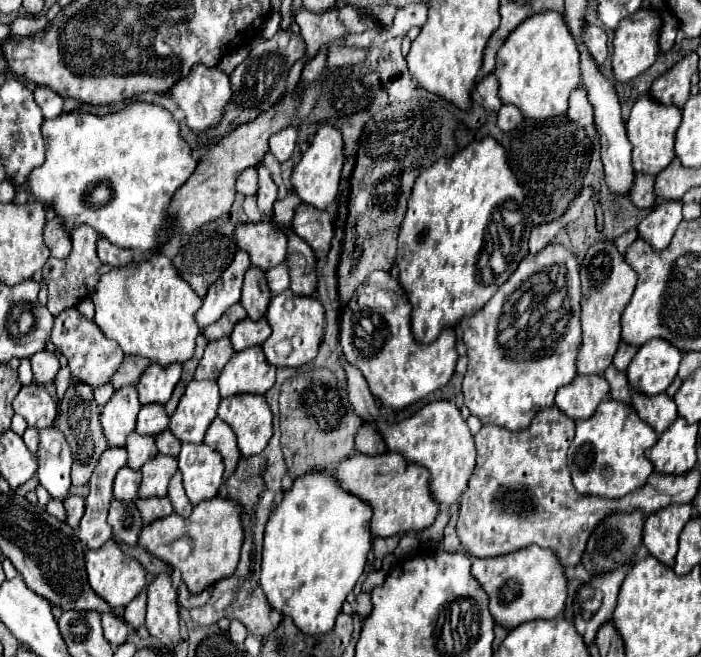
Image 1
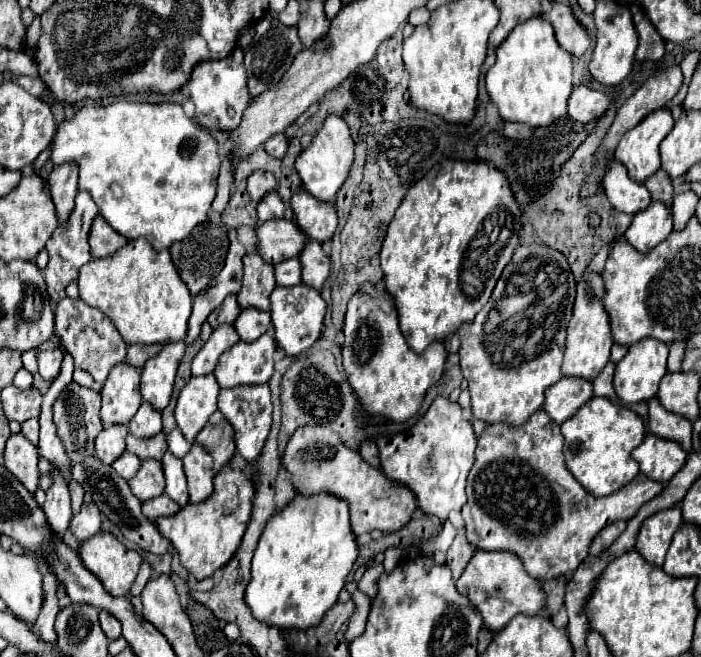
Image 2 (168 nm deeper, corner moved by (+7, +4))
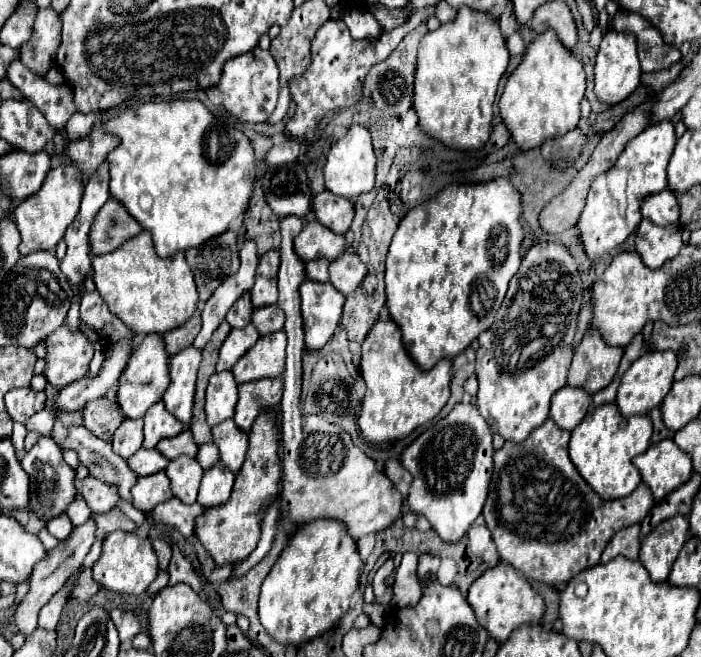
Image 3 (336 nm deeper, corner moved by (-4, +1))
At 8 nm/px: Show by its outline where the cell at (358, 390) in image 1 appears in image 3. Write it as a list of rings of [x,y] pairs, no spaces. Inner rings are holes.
[[[456,403],[454,405],[454,409],[446,415],[446,419],[442,419],[442,421],[438,421],[434,427],[430,427],[430,429],[426,429],[416,441],[412,441],[404,451],[402,451],[402,455],[400,455],[400,463],[412,473],[412,485],[410,485],[410,493],[408,493],[408,507],[410,507],[410,511],[412,513],[420,513],[420,515],[424,515],[430,523],[432,523],[432,529],[444,539],[444,541],[448,541],[448,543],[454,543],[454,541],[458,541],[458,539],[462,539],[464,535],[466,535],[466,531],[470,529],[470,525],[476,521],[476,517],[482,513],[482,507],[484,507],[484,501],[486,501],[486,493],[488,493],[488,485],[490,485],[490,475],[492,475],[492,453],[494,453],[494,449],[492,449],[492,431],[490,431],[490,427],[488,427],[488,423],[484,421],[484,417],[478,413],[478,409],[474,407],[474,405],[464,405],[464,403]]]

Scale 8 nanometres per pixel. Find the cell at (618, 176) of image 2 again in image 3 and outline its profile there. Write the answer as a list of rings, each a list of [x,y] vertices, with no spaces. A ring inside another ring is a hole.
[[[664,189],[660,193],[648,195],[640,201],[640,213],[642,217],[654,221],[656,225],[664,227],[668,223],[678,223],[680,217],[680,207],[676,203],[676,197],[670,189]]]

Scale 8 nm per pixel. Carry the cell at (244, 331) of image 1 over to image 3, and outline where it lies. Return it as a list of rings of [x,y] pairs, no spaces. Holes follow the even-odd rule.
[[[268,305],[268,307],[254,309],[254,313],[252,313],[252,325],[258,329],[258,333],[262,337],[270,335],[270,333],[276,333],[284,325],[284,313],[280,313],[278,305]]]

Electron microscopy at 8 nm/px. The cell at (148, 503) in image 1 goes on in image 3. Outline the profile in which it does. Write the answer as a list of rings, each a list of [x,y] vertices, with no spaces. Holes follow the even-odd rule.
[[[172,497],[166,503],[160,503],[152,511],[152,515],[156,517],[156,521],[162,521],[166,525],[176,527],[184,537],[192,537],[194,535],[194,519],[198,515],[202,515],[202,513],[204,513],[202,505],[198,505],[198,503],[186,505],[180,499],[176,499],[176,497]]]

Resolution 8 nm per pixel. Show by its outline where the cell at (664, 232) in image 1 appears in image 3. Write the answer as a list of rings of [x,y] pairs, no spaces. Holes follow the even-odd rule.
[[[642,219],[636,229],[636,251],[648,267],[662,267],[664,261],[676,257],[682,247],[682,235],[678,225],[658,227],[648,219]]]

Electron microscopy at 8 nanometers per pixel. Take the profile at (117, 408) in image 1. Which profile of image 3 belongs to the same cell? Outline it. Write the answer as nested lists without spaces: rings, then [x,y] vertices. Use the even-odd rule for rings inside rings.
[[[144,337],[140,341],[140,345],[134,349],[126,369],[122,371],[122,375],[118,379],[118,393],[116,393],[120,411],[128,419],[144,417],[144,413],[162,399],[162,393],[168,387],[168,361],[170,361],[170,357],[164,353],[164,345],[162,345],[160,337]]]

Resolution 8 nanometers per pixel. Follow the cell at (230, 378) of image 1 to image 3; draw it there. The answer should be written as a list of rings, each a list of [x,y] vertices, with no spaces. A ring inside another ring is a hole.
[[[276,331],[268,337],[260,337],[252,349],[232,367],[234,379],[238,383],[248,383],[256,379],[282,377],[284,371],[284,349],[286,333]]]

